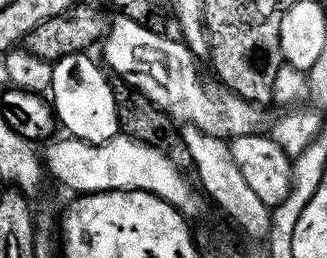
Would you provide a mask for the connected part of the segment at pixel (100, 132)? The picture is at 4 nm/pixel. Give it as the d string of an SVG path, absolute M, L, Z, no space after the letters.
M75 52L52 64L50 81L50 104L54 115L69 137L85 140L91 144L101 144L117 135L120 119L116 117L114 94L109 77L104 77L105 69L91 60L88 52Z

